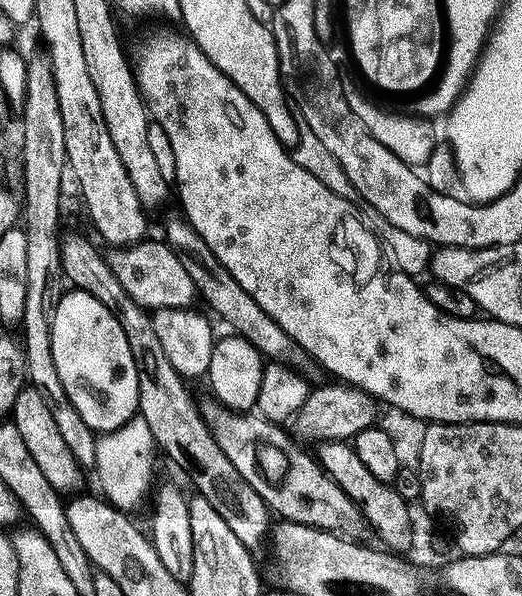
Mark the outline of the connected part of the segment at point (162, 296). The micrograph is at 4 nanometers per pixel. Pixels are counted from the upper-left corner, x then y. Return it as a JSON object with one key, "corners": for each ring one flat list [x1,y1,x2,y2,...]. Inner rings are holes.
{"corners":[[144,240,137,246,128,246,114,251,109,261,117,280,129,292,129,296,137,304,141,304,148,312,156,310,189,310,197,302,197,291,193,284,193,276,185,272,182,257,172,250,166,241,151,242]]}

